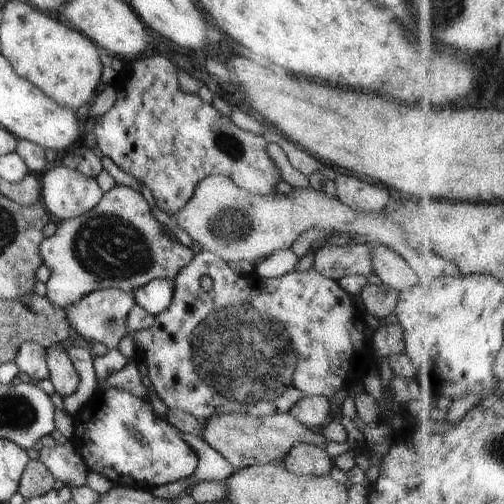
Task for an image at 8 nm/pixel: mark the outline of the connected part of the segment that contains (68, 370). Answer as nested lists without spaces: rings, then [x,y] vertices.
[[[59,345],[49,346],[45,349],[45,362],[48,368],[48,380],[55,392],[61,397],[71,394],[76,389],[79,378],[66,351]]]

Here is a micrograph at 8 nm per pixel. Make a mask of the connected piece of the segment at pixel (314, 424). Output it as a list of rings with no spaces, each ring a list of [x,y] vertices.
[[[307,396],[299,398],[288,410],[288,413],[307,428],[320,430],[326,424],[325,418],[329,414],[327,397]]]

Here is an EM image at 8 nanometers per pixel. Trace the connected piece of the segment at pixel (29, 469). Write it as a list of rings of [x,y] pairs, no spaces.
[[[29,459],[21,473],[16,491],[24,500],[27,500],[51,490],[53,482],[53,475],[42,462],[37,459]]]

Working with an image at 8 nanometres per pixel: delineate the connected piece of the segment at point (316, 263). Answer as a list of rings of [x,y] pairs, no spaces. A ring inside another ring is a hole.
[[[372,242],[349,246],[321,246],[314,252],[311,268],[323,278],[338,281],[344,275],[361,275],[367,277],[371,270]]]

